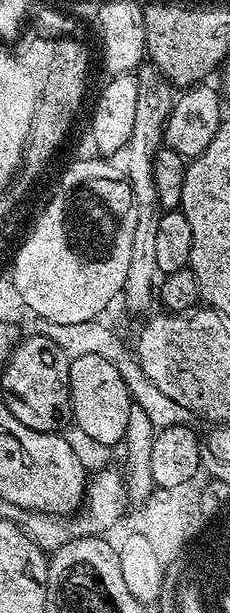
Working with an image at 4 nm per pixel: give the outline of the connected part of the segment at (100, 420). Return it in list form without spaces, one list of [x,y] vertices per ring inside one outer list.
[[[101,356],[75,357],[69,364],[69,400],[73,406],[72,422],[100,444],[116,448],[125,438],[127,415],[133,400],[119,371]]]

